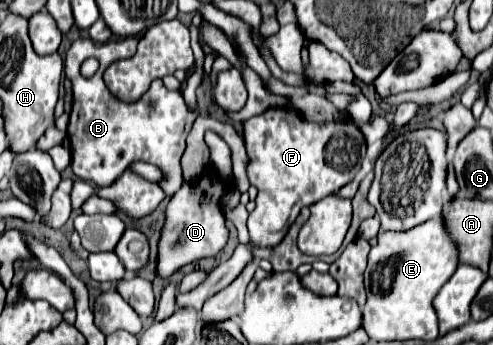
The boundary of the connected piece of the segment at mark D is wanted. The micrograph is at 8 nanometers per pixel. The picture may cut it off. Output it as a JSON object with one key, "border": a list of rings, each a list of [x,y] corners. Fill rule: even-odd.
{"border":[[[211,171],[201,177],[195,185],[183,183],[183,187],[173,195],[167,205],[167,223],[159,241],[159,277],[169,277],[179,267],[199,261],[203,257],[215,257],[227,243],[227,227],[221,211],[221,197],[227,193],[227,185],[217,179],[217,173]]]}

